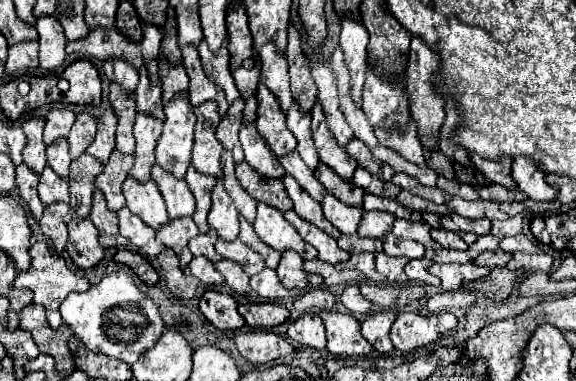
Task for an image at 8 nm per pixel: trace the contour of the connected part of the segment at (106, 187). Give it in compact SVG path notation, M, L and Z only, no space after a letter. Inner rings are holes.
M114 151L104 167L104 171L96 177L96 189L104 193L106 205L110 211L120 211L124 207L124 195L122 195L122 183L128 177L128 171L132 169L134 157L122 155Z

